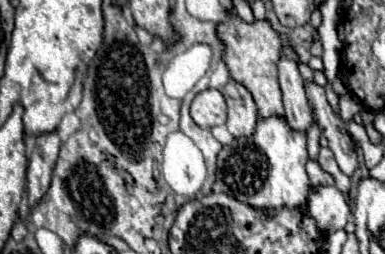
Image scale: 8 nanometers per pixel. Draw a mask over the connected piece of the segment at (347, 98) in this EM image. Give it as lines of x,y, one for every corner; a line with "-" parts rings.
344,94
340,96
340,118
345,124
353,119
356,112
362,110
362,102
354,94

